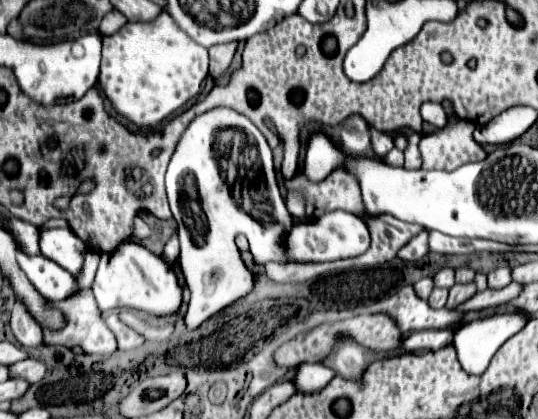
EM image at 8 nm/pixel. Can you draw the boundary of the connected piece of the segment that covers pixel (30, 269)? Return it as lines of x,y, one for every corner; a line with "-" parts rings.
16,246
16,260
20,270
26,274
26,278
32,282
32,286
38,290
40,296
46,300
64,300
74,296
80,286
76,278
60,268
56,262
48,260
46,256
28,256

